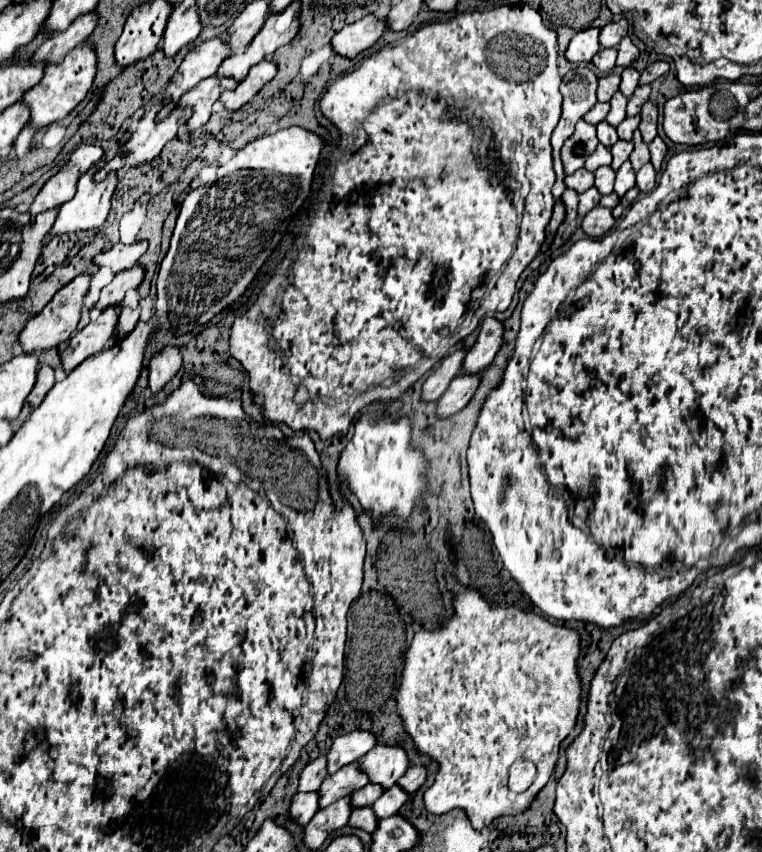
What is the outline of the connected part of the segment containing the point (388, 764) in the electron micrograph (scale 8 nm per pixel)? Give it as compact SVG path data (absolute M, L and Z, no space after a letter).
M378 743L368 755L362 757L362 769L366 769L370 783L392 787L410 767L406 749L400 745Z

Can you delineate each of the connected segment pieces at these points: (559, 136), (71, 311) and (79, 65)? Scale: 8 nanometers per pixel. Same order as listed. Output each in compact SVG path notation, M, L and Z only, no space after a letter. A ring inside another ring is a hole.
M580 65L574 71L570 71L562 85L560 85L560 93L564 97L562 103L562 117L558 127L552 133L552 149L554 149L554 171L556 171L556 183L552 187L552 195L558 199L564 191L564 169L562 169L562 161L560 161L560 147L562 143L574 133L576 123L596 105L596 89L598 89L598 77L596 73L586 67Z
M82 273L78 277L74 277L68 285L64 285L54 297L52 301L34 317L26 323L26 327L20 333L20 345L26 353L30 351L38 351L38 349L50 349L56 347L64 341L70 339L70 335L76 331L76 325L80 321L80 313L82 313L82 305L84 305L84 297L90 289L90 281L92 275L90 273Z
M82 43L74 47L60 65L48 65L44 69L44 77L38 85L28 89L22 97L22 103L30 109L30 125L38 131L42 127L48 127L60 119L64 119L90 91L92 81L96 75L96 53L88 43Z

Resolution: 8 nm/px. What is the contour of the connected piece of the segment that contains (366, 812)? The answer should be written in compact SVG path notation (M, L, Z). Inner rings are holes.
M358 807L358 809L352 811L352 817L350 817L348 825L360 827L360 829L364 829L364 831L368 831L368 833L374 833L376 827L378 827L378 821L380 821L380 819L378 819L376 813L372 811L372 807Z

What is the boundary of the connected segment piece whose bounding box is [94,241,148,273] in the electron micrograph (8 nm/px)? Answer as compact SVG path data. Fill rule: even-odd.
M134 241L132 245L116 243L110 251L98 255L94 263L100 267L110 267L114 273L118 273L136 265L146 249L148 249L148 241Z

